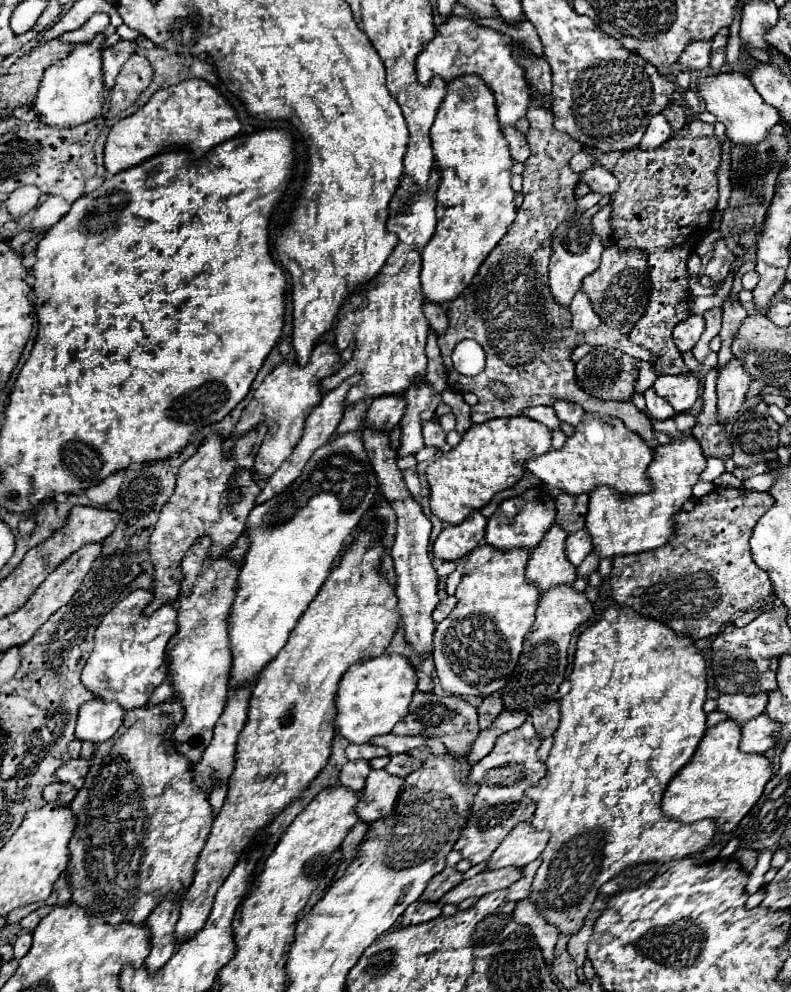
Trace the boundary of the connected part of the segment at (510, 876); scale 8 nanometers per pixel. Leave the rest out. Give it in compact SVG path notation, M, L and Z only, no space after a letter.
M515 866L499 868L499 870L485 870L485 872L469 878L469 880L465 880L465 884L459 884L459 888L455 888L455 892L449 892L439 902L441 904L461 904L469 896L477 896L479 898L479 896L485 896L489 892L509 888L521 876L523 876L523 870L515 868Z

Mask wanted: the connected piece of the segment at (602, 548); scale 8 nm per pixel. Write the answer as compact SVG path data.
M693 434L673 438L669 444L659 444L653 450L653 462L647 468L651 490L639 496L621 496L613 488L599 486L589 494L589 512L585 528L593 538L593 550L599 558L613 558L617 554L647 552L665 546L671 538L673 516L681 512L681 506L691 496L691 488L705 470L705 456L699 440Z

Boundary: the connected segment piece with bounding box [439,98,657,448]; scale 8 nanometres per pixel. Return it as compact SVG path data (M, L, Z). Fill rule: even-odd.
M541 98L531 100L527 120L531 156L525 160L523 204L517 210L517 218L509 232L479 266L471 284L461 292L459 298L447 304L449 326L439 336L439 348L449 374L449 388L479 396L479 402L471 408L473 424L517 416L527 406L551 406L555 400L569 400L583 406L585 412L599 412L623 420L627 428L637 432L651 448L655 448L657 440L653 434L655 430L651 430L649 416L639 412L633 402L599 400L589 396L575 382L575 362L571 360L571 354L581 344L581 334L571 328L569 308L561 306L551 296L547 284L551 250L547 250L547 240L551 240L551 230L555 230L555 224L561 224L575 214L577 198L573 190L579 182L579 174L569 168L569 160L573 154L583 150L583 144L569 134L555 130L551 110L545 108ZM467 338L477 340L487 354L487 364L477 376L459 374L451 362L453 348ZM491 380L507 386L509 396L505 400L491 392Z

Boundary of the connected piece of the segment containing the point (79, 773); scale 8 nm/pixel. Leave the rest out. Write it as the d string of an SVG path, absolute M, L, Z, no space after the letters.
M75 758L75 760L69 760L67 764L59 766L55 776L61 780L61 782L69 782L73 784L77 790L83 786L83 780L87 776L87 768L89 768L89 760L85 758Z

